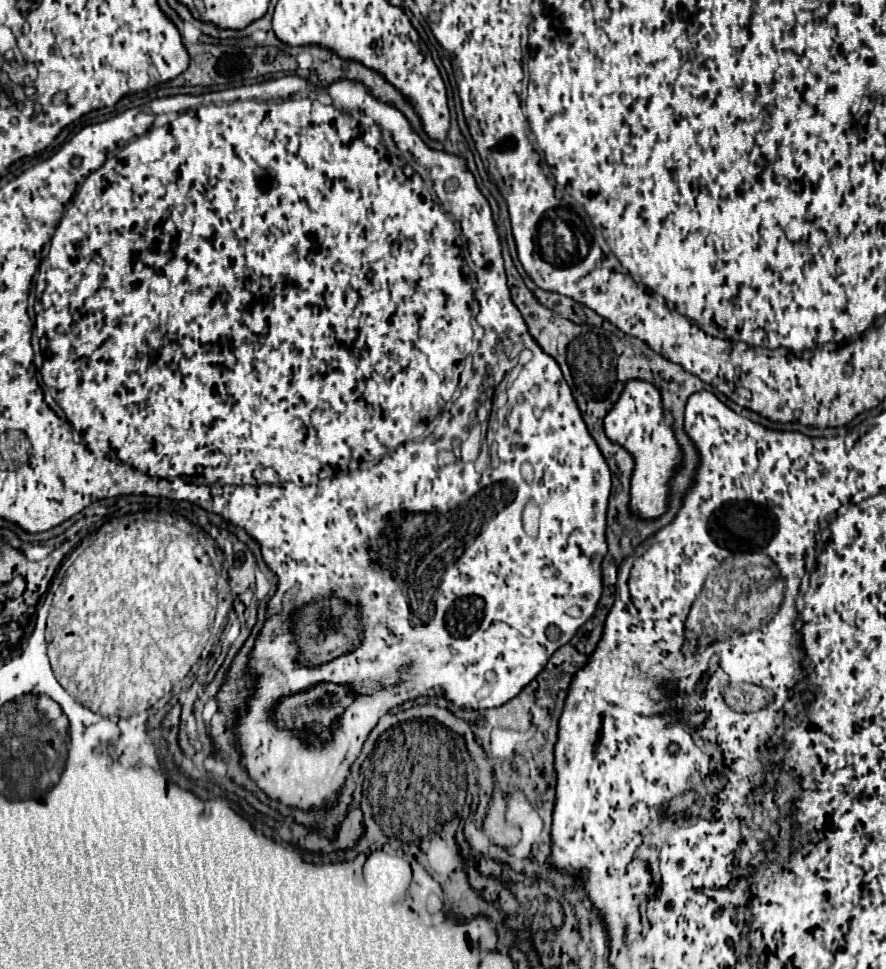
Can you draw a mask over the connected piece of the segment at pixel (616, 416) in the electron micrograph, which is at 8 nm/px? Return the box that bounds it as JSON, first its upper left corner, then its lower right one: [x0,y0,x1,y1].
[605,380,681,518]

